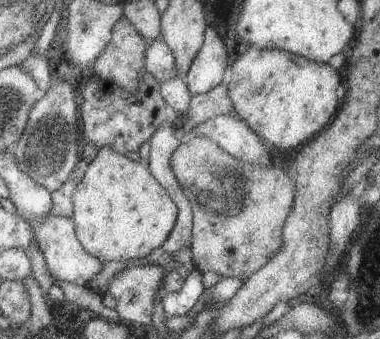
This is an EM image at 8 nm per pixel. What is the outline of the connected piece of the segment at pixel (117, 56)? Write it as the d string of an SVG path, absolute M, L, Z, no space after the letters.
M122 17L113 26L112 43L96 58L93 72L108 86L138 92L140 73L146 68L143 41L130 20Z

